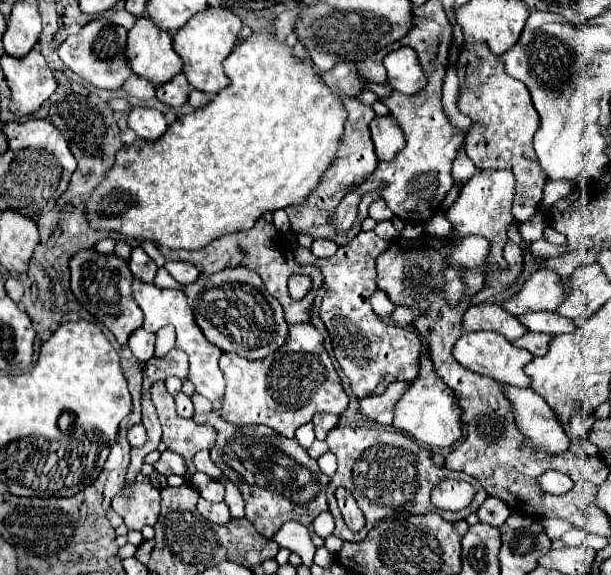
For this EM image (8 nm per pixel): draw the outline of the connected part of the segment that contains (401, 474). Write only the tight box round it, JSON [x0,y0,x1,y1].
[327,426,487,542]

